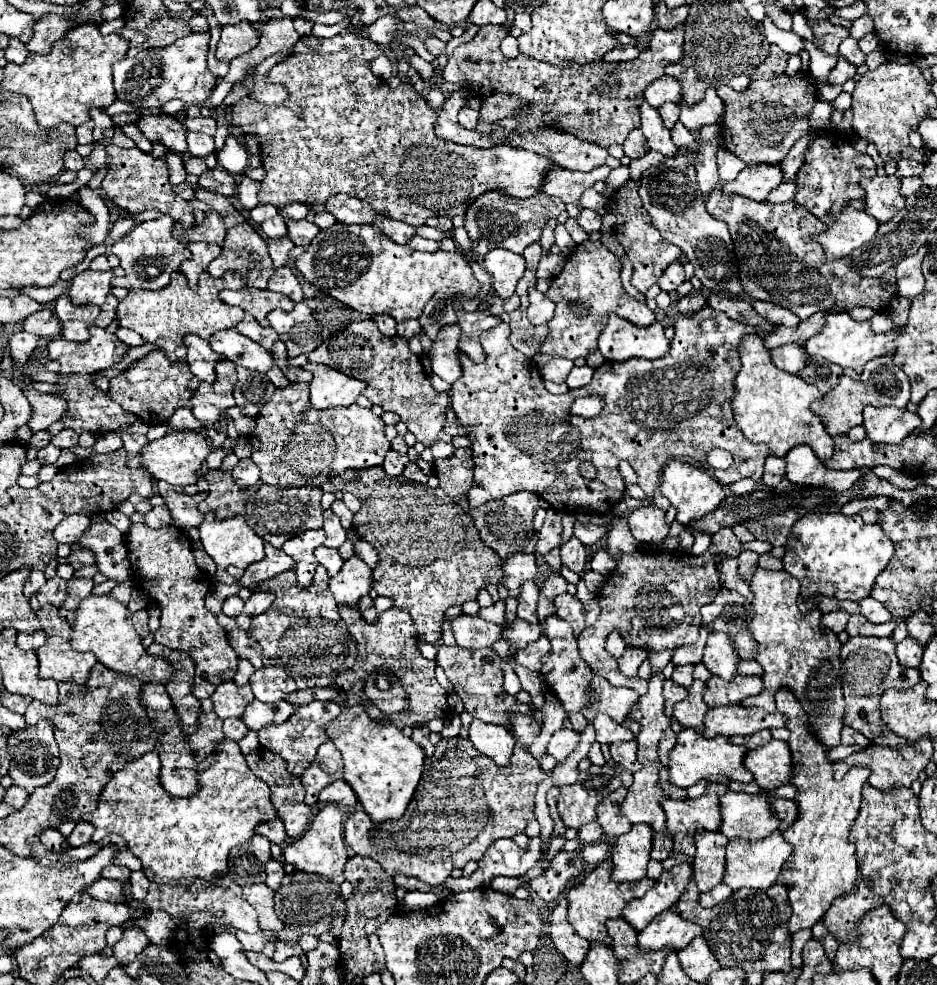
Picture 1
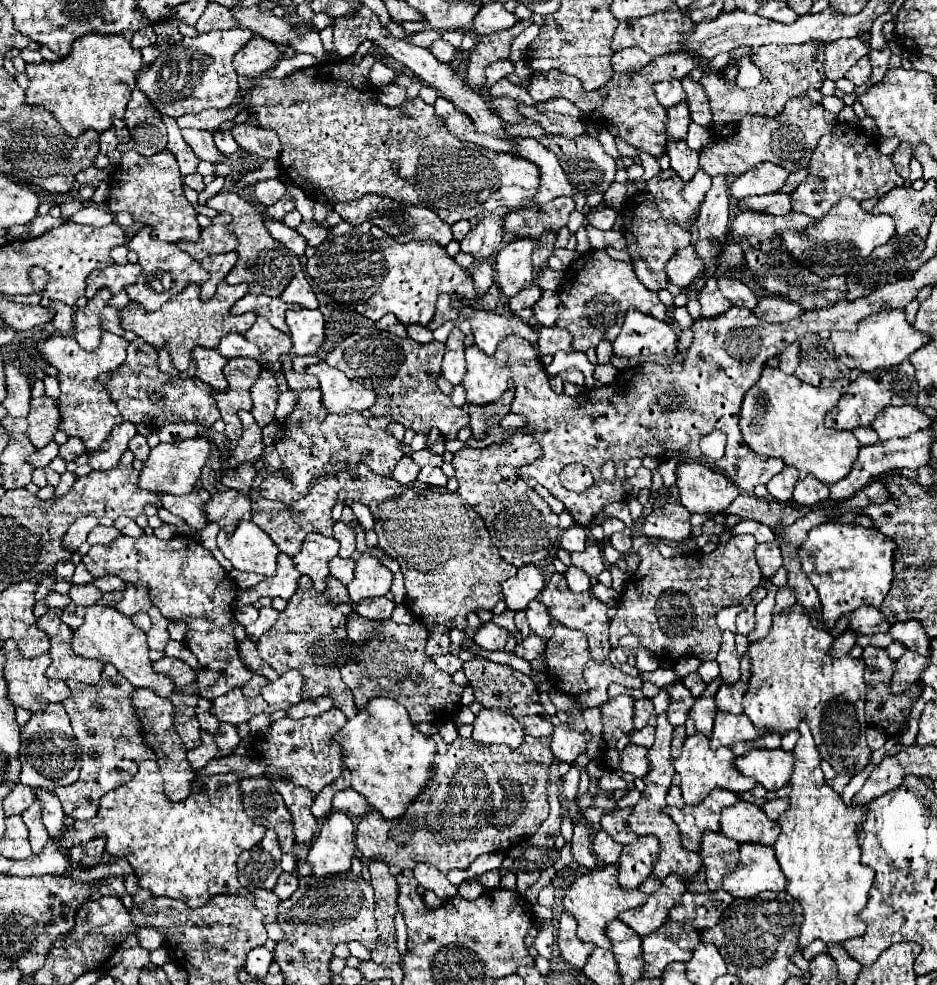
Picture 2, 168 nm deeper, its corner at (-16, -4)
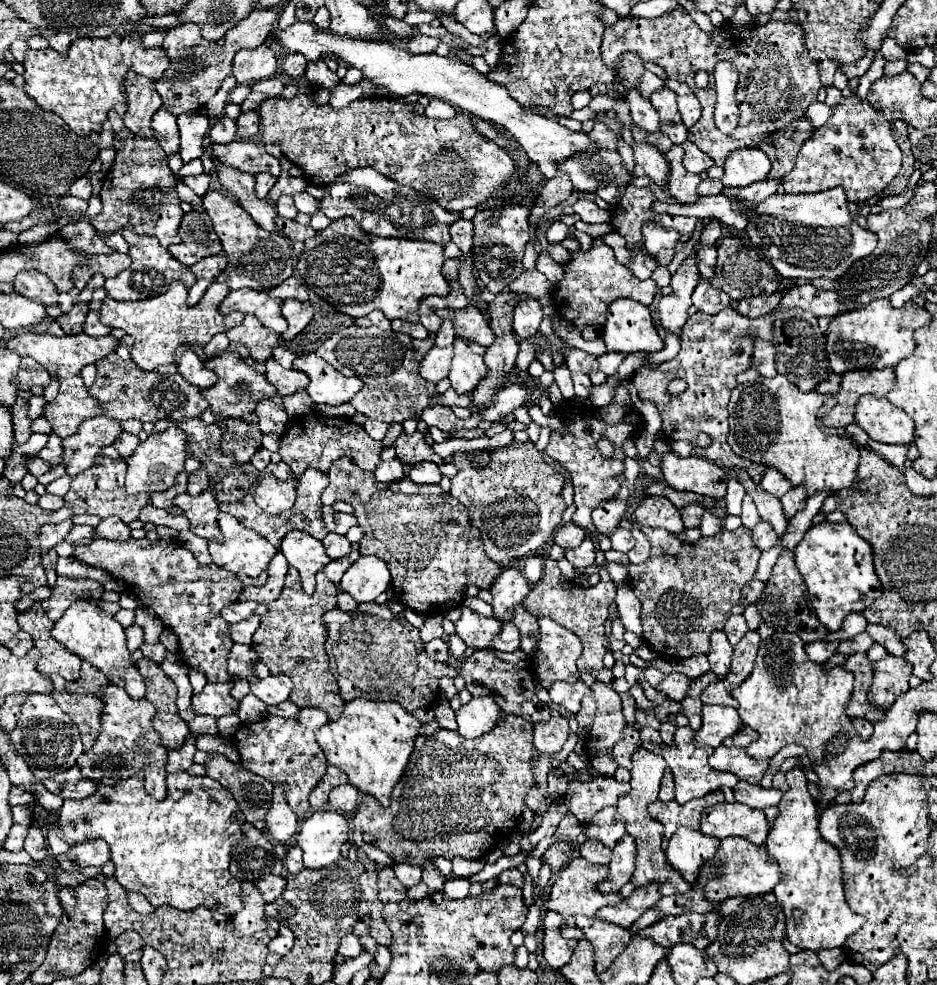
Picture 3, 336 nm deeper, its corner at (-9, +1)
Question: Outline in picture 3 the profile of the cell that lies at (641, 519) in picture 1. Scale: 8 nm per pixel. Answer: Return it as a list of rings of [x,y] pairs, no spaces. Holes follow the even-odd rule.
[[[645,496],[635,508],[635,518],[639,526],[651,526],[651,528],[657,526],[673,534],[679,534],[685,530],[681,512],[673,504],[669,504],[667,498],[661,498],[661,496]]]

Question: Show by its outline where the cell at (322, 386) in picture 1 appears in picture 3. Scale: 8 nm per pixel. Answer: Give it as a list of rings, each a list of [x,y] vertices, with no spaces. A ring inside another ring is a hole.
[[[317,354],[295,358],[293,368],[309,376],[311,382],[307,386],[307,394],[315,404],[339,406],[349,402],[363,388],[361,380],[343,376],[331,364],[321,360]]]

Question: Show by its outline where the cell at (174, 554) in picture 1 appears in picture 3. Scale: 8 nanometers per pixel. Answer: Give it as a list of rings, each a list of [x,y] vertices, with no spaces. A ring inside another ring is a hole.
[[[91,540],[89,544],[77,546],[73,550],[73,558],[89,566],[103,568],[105,572],[123,580],[137,600],[151,608],[161,622],[175,632],[181,660],[189,668],[203,672],[209,682],[229,680],[227,656],[233,642],[229,640],[229,624],[219,616],[219,612],[233,604],[239,598],[239,592],[245,588],[237,576],[217,568],[215,564],[199,564],[185,546],[173,540]]]

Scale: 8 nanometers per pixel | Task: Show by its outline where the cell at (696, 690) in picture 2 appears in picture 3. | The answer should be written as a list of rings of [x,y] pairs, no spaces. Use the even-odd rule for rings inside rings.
[[[673,672],[673,674],[665,674],[663,680],[661,680],[655,688],[657,688],[661,694],[665,694],[667,698],[679,702],[679,700],[685,696],[685,692],[689,690],[689,684],[691,684],[691,680],[689,680],[687,676]]]

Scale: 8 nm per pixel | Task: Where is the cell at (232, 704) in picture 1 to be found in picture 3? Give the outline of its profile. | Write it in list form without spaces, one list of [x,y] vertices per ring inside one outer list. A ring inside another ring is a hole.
[[[233,682],[223,684],[207,684],[201,694],[193,694],[193,712],[221,718],[225,714],[233,714],[239,706],[235,698],[231,698]]]

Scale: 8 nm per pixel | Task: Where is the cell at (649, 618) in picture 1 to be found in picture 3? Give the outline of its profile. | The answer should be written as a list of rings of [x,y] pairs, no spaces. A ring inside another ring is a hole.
[[[741,526],[733,532],[721,530],[695,544],[679,540],[661,528],[642,527],[653,550],[645,564],[629,566],[629,580],[641,602],[643,640],[661,658],[689,658],[709,652],[709,634],[723,630],[731,608],[743,600],[741,588],[753,580],[759,548],[751,540],[751,530]]]

